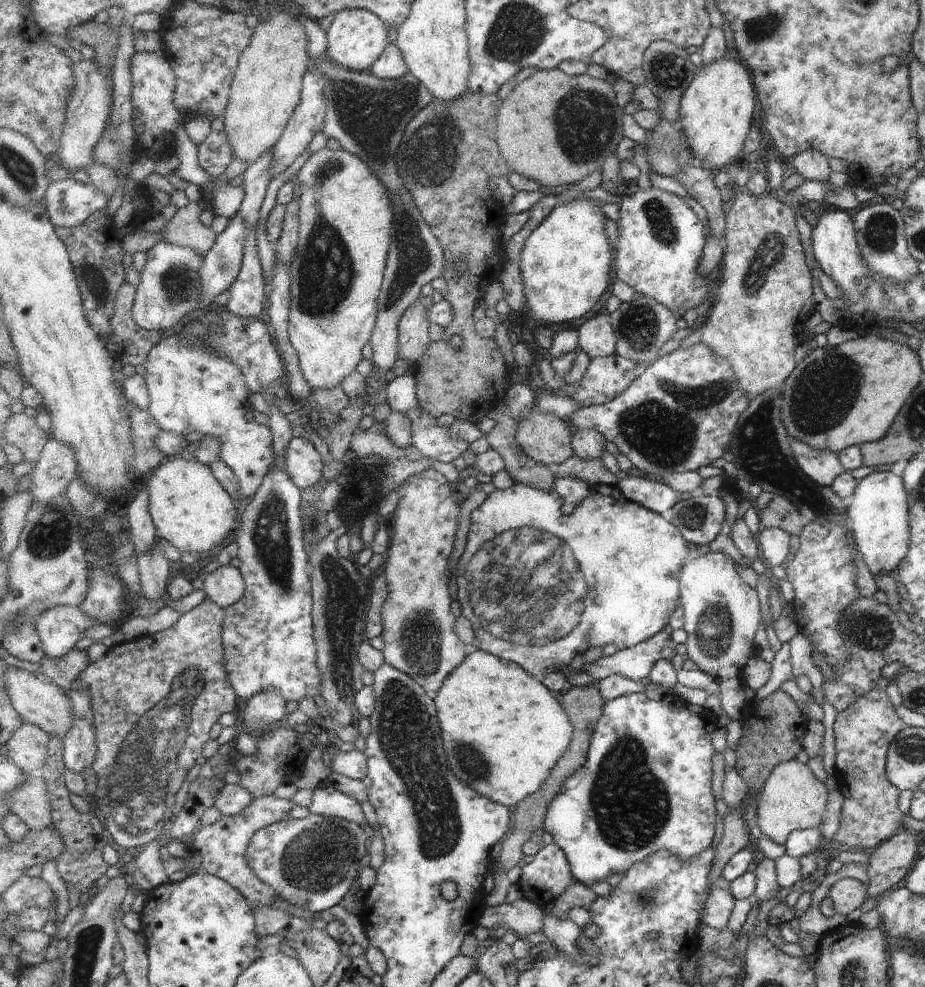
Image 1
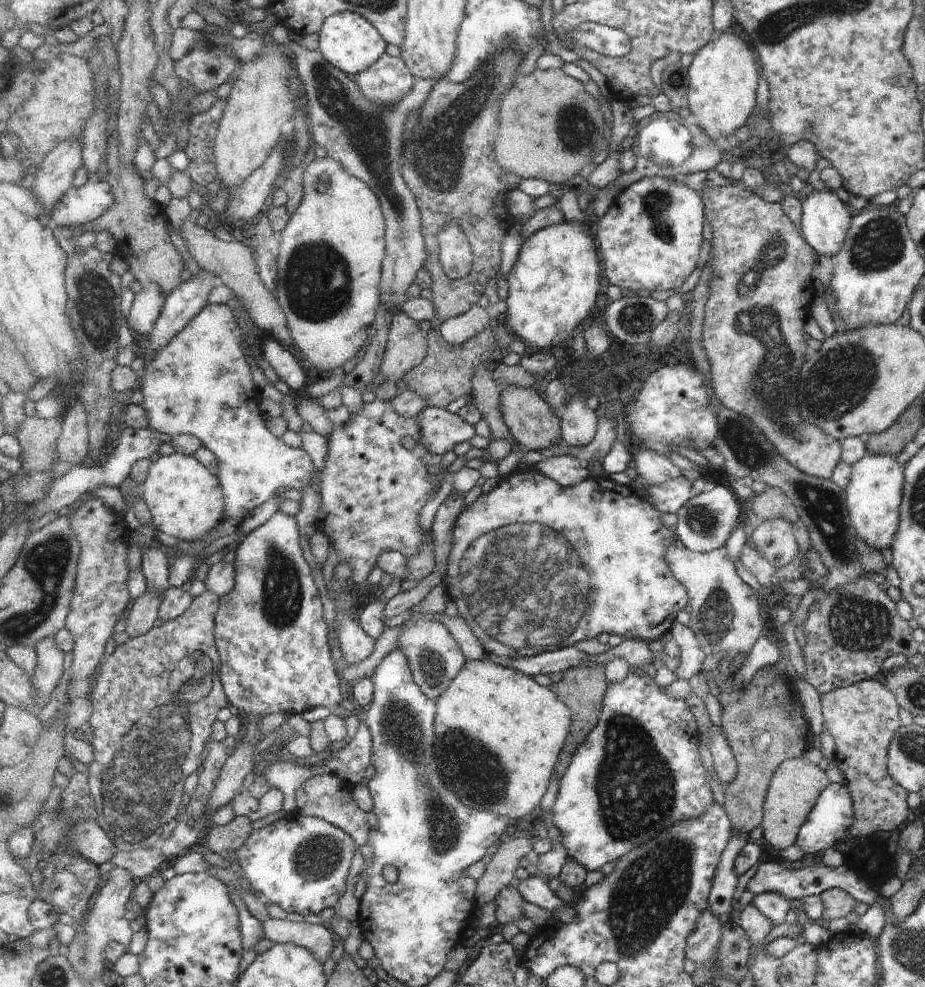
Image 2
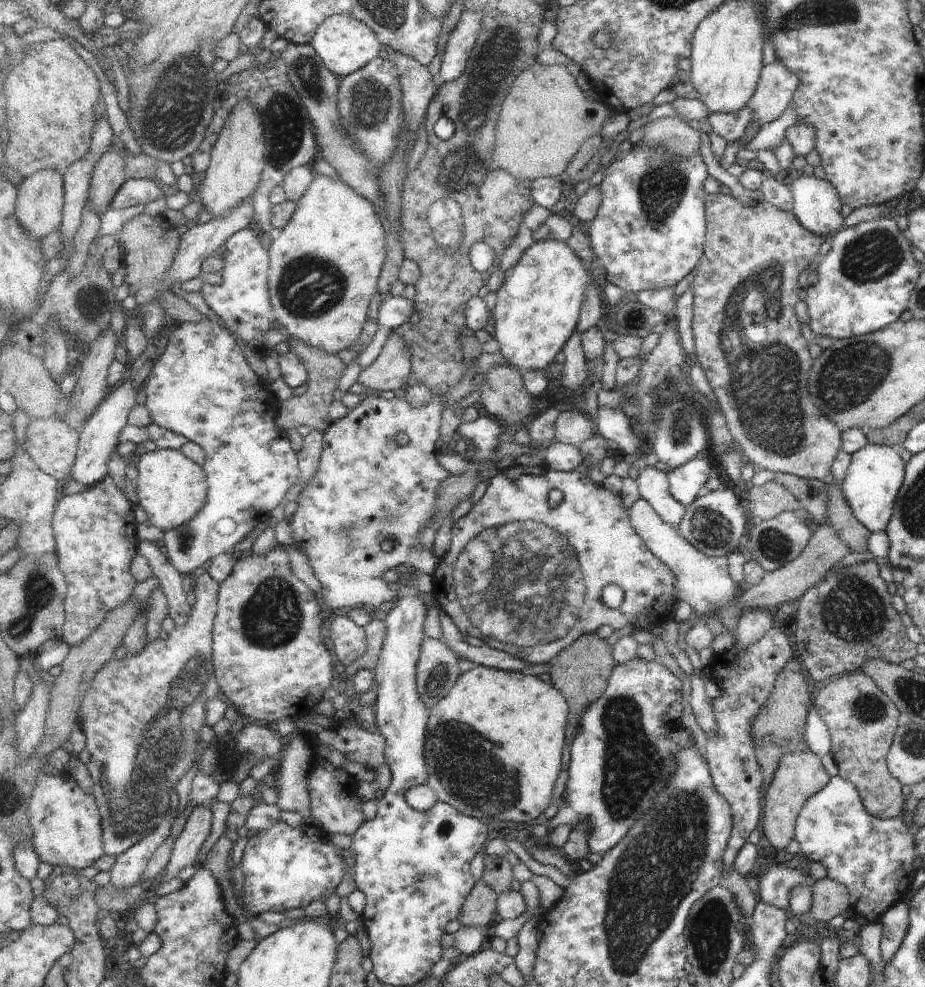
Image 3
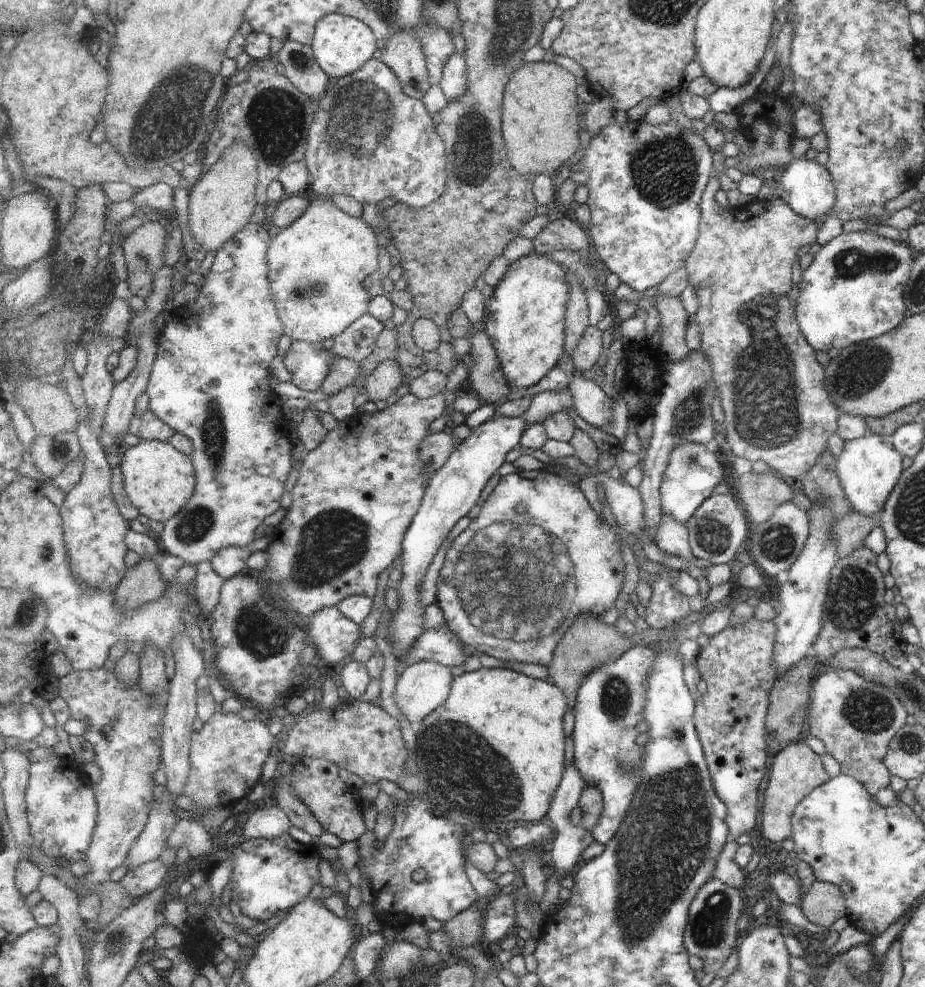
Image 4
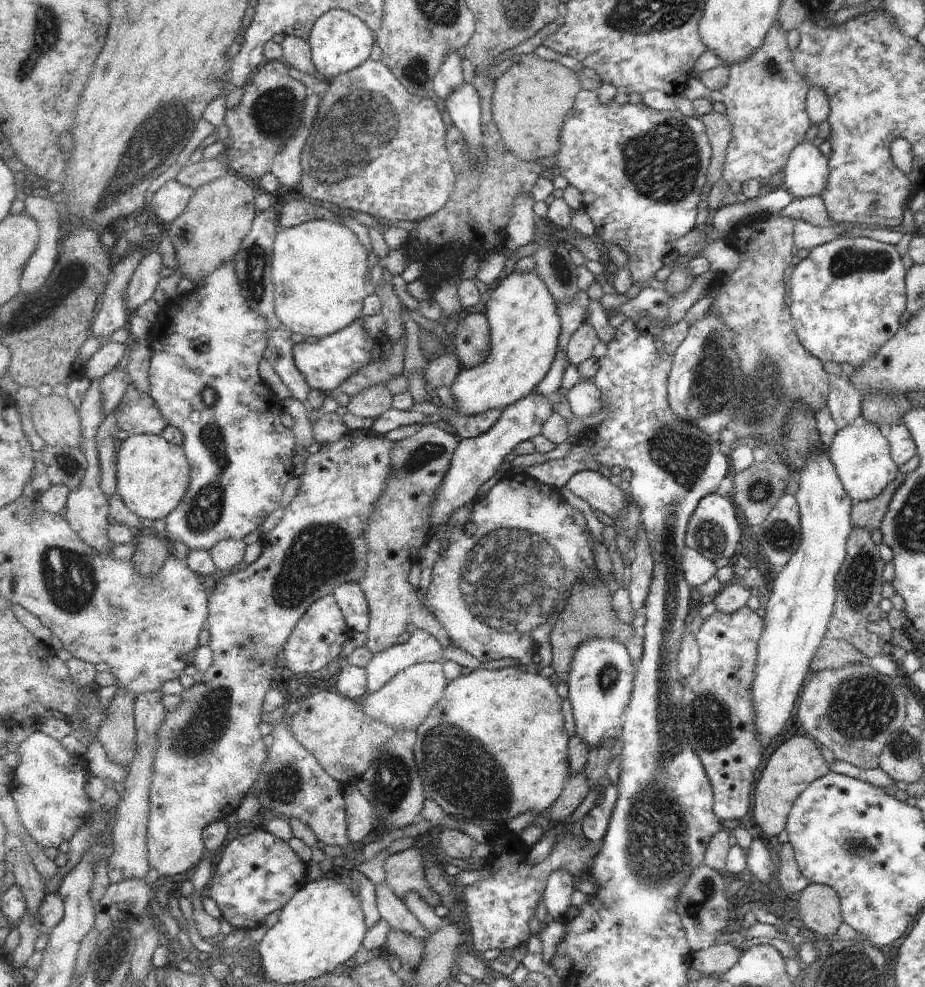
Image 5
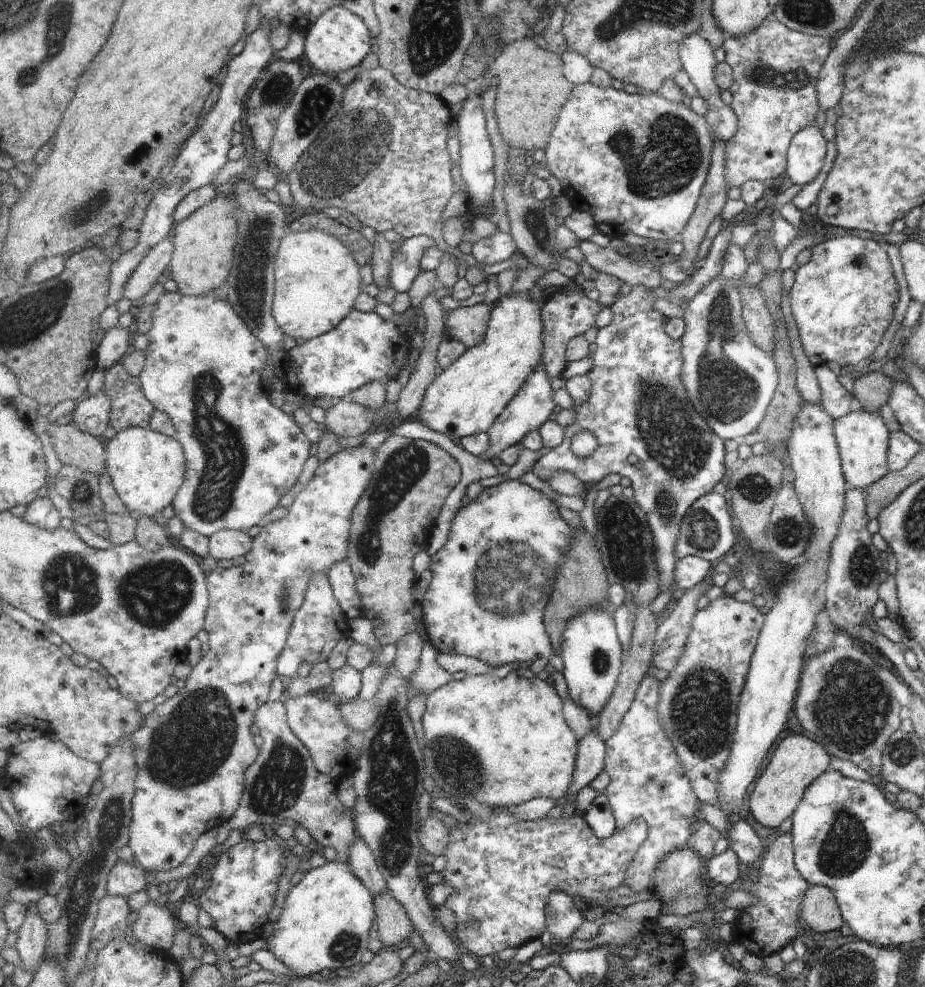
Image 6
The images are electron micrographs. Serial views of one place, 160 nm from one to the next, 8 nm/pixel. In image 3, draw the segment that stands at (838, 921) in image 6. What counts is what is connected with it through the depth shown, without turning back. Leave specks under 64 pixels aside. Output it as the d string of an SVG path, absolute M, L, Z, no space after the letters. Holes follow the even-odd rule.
M827 876L811 884L810 891L810 916L817 922L827 923L849 908L847 889Z

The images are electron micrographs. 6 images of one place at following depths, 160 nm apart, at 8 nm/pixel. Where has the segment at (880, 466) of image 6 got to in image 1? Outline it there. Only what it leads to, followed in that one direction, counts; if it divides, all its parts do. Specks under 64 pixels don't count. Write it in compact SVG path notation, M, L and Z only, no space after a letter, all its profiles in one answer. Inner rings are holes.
M881 471L857 480L857 486L851 492L849 505L844 512L847 514L849 530L857 551L872 576L879 572L889 573L901 563L907 553L907 508L908 497L899 476Z

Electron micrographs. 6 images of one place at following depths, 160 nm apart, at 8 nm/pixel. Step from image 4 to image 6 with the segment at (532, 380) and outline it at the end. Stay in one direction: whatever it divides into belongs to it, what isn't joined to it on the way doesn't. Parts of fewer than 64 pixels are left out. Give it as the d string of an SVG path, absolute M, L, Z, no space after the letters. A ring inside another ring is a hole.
M531 290L509 293L497 298L491 305L492 318L483 344L469 349L457 362L443 370L427 389L423 406L419 409L418 419L421 424L444 434L456 443L461 438L476 435L478 432L488 433L493 423L500 418L500 414L519 394L521 387L536 370L536 366L542 362L544 353L542 306L532 299Z

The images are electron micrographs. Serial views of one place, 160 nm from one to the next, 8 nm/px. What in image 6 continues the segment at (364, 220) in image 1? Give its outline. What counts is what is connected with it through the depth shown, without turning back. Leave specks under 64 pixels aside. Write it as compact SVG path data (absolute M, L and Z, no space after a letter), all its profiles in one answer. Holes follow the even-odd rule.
M321 229L291 231L281 239L280 249L275 261L276 293L273 316L281 330L295 338L309 339L327 334L355 310L357 299L363 294L360 264L351 249L336 236Z

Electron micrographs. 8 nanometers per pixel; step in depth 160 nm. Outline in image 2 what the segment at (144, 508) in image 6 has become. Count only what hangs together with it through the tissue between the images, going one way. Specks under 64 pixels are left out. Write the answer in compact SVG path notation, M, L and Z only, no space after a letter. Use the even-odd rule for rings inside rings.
M176 452L168 457L159 456L155 458L141 491L155 528L174 536L178 540L196 541L200 537L205 537L206 533L213 532L215 527L221 524L225 516L226 502L224 488L221 486L219 478L211 474L197 460L197 457L182 455Z

